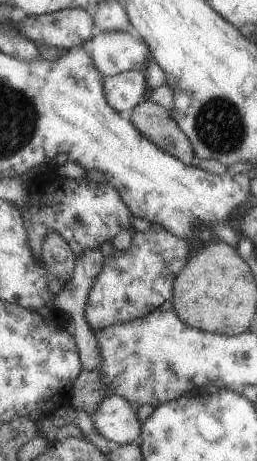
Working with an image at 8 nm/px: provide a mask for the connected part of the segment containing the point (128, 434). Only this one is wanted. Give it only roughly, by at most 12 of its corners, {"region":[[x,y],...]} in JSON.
{"region":[[108,395],[91,414],[114,445],[139,442],[137,407]]}

